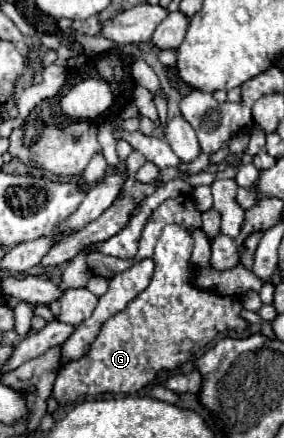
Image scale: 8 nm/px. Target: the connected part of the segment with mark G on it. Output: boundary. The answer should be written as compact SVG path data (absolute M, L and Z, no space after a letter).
M167 225L163 229L153 255L155 275L149 287L121 313L103 323L87 355L69 361L57 373L53 397L59 405L69 403L69 399L75 401L103 393L137 393L147 383L153 383L157 373L185 363L195 349L205 347L217 333L227 329L243 331L247 327L247 321L239 315L241 303L237 297L221 297L191 285L193 269L187 263L191 249L193 239L185 229L179 225Z

